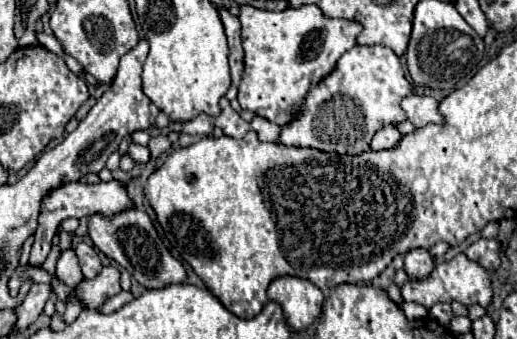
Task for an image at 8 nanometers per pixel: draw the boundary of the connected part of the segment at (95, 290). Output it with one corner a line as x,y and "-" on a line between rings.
115,266
101,268
101,272
93,278
87,280
83,278
75,288
76,298
87,309
97,309
103,306
107,298
113,298
115,294
121,292
119,284
119,270

